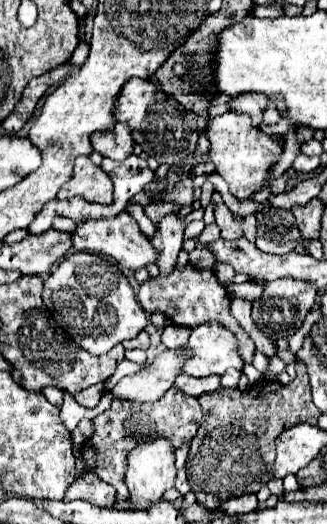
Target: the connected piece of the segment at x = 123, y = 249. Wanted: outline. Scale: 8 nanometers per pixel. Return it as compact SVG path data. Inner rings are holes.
M124 210L118 216L112 218L100 218L100 220L84 220L76 226L76 230L72 232L72 244L76 250L90 250L96 252L100 256L110 256L116 262L120 262L122 266L136 270L136 268L144 268L146 264L154 262L154 248L148 242L148 238L140 232L138 222ZM94 226L94 230L92 230Z

